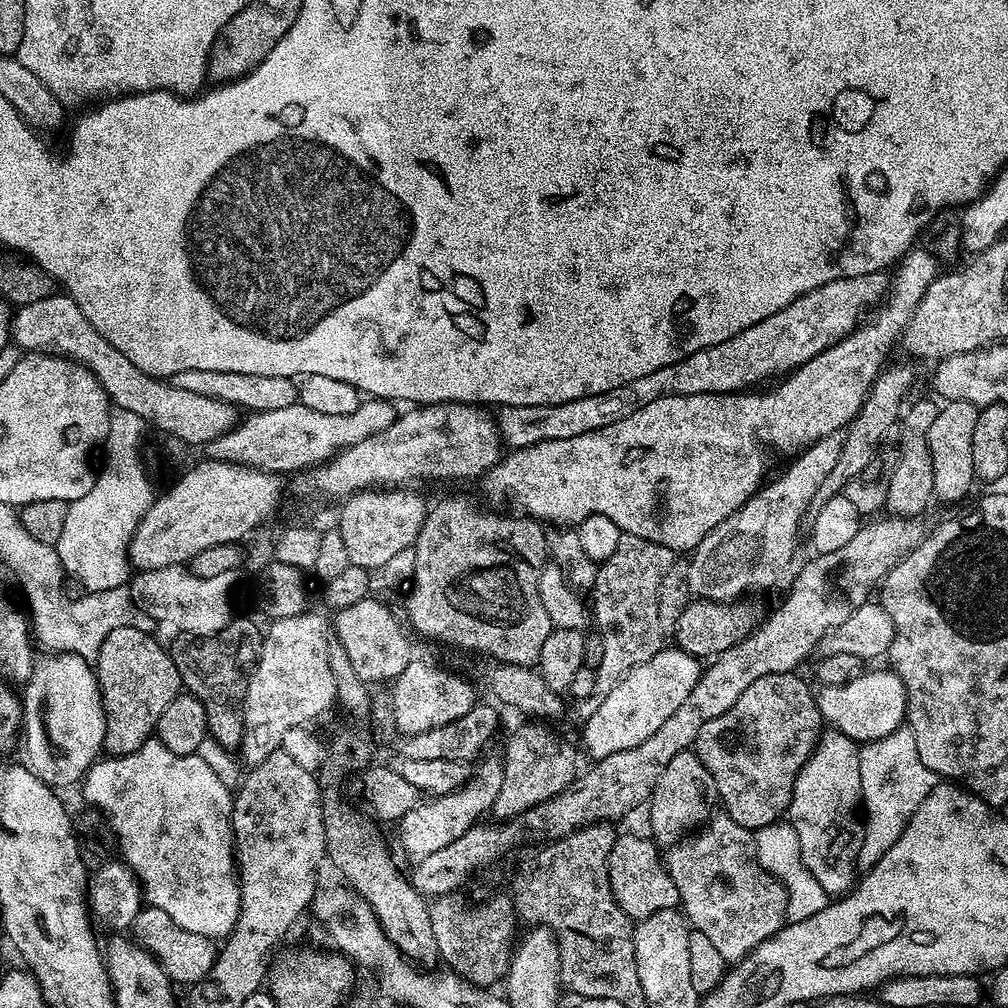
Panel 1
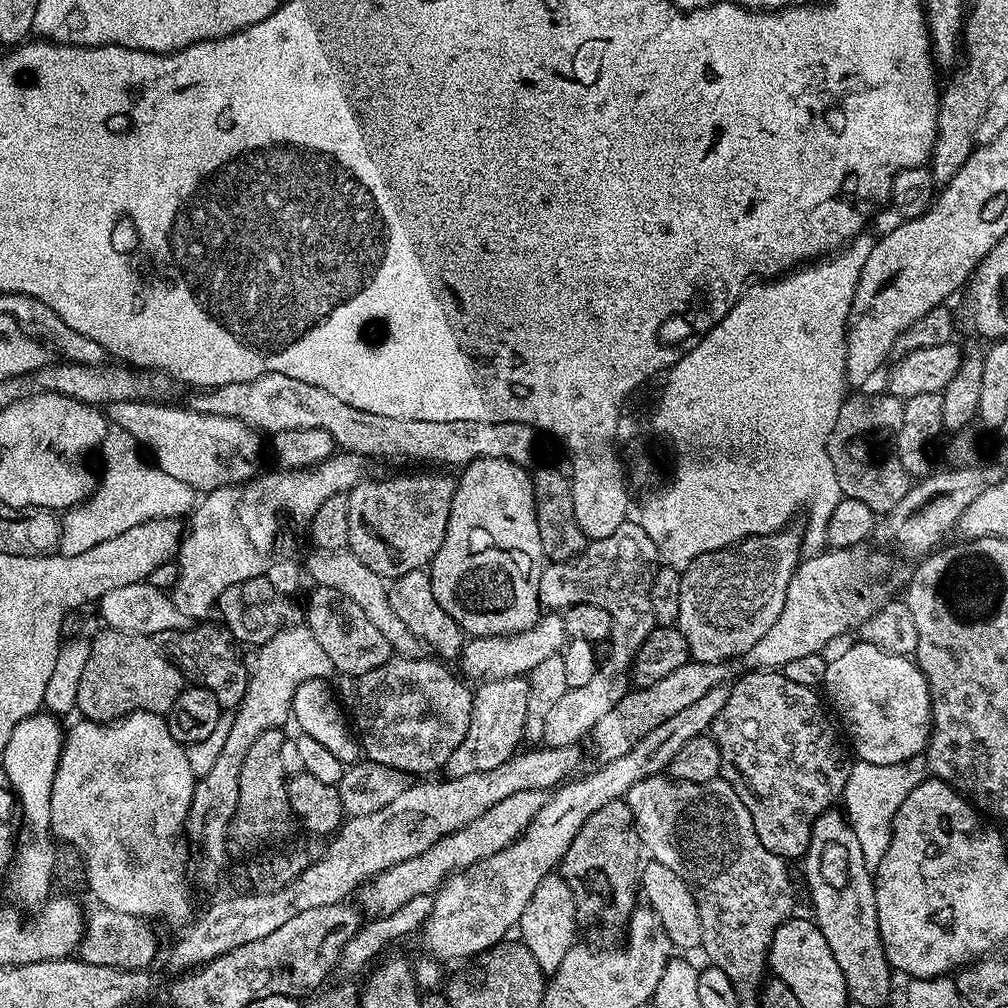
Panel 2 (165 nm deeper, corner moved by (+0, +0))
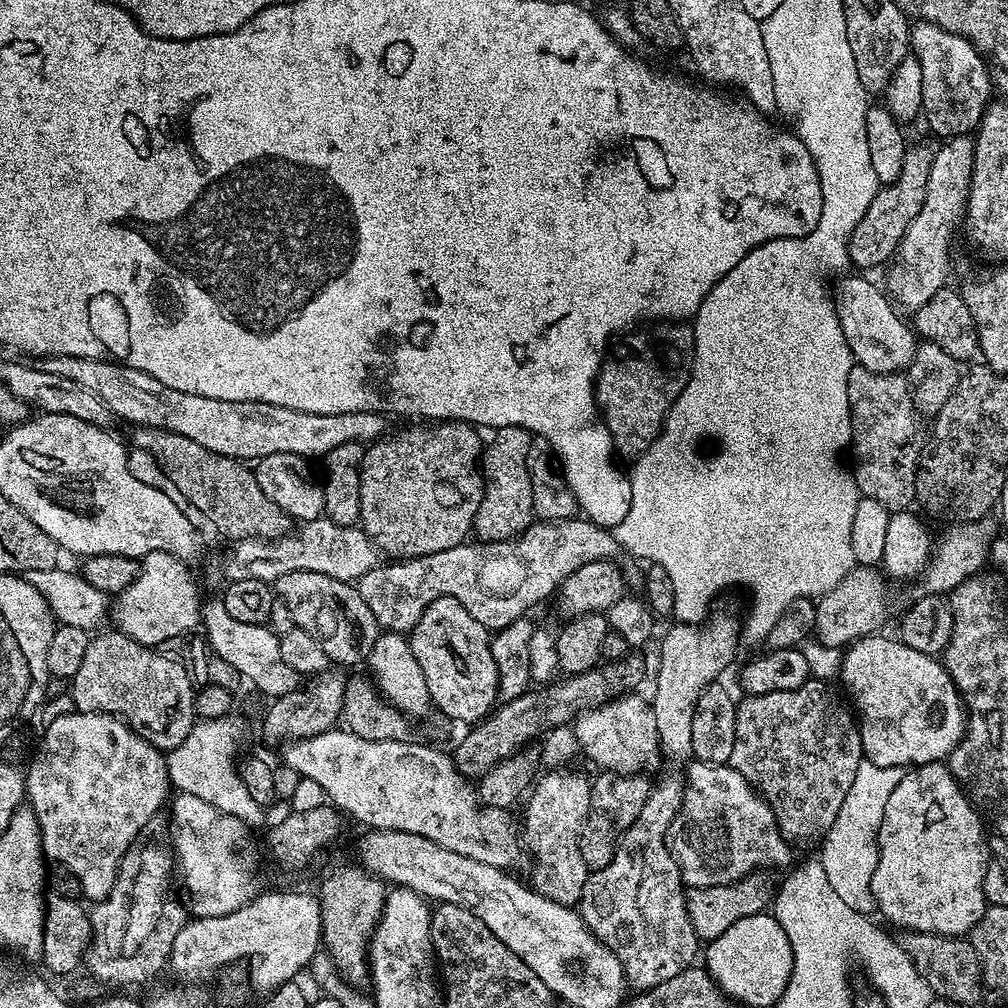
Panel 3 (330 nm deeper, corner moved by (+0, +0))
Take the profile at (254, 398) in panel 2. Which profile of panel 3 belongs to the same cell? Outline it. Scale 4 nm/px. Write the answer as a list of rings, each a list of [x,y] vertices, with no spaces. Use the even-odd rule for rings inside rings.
[[[45,356],[39,361],[42,372],[62,374],[62,378],[70,378],[70,382],[78,382],[98,394],[108,407],[113,417],[129,420],[132,426],[160,427],[162,430],[174,431],[198,442],[207,450],[218,454],[232,456],[243,462],[255,462],[262,456],[289,452],[305,458],[322,458],[334,446],[342,446],[342,442],[375,442],[385,435],[385,417],[378,412],[351,412],[350,414],[310,414],[302,410],[290,410],[286,406],[274,406],[266,402],[222,402],[218,398],[202,398],[198,394],[182,394],[182,390],[170,390],[158,378],[150,378],[142,370],[134,370],[129,364],[122,364],[115,359],[95,360],[94,358],[74,358],[73,356]]]

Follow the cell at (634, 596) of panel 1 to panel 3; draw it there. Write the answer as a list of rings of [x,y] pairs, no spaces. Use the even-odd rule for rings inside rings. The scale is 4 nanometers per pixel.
[[[587,518],[533,522],[525,532],[512,540],[475,543],[465,542],[452,549],[442,550],[441,553],[386,562],[390,564],[381,563],[361,576],[358,587],[362,602],[370,606],[370,614],[374,614],[377,625],[389,632],[408,634],[435,599],[449,596],[457,599],[482,626],[489,630],[499,630],[528,614],[535,604],[542,603],[551,592],[553,595],[560,583],[574,574],[574,570],[578,570],[578,566],[586,566],[586,562],[595,560],[612,560],[615,552],[618,552],[615,535]]]

